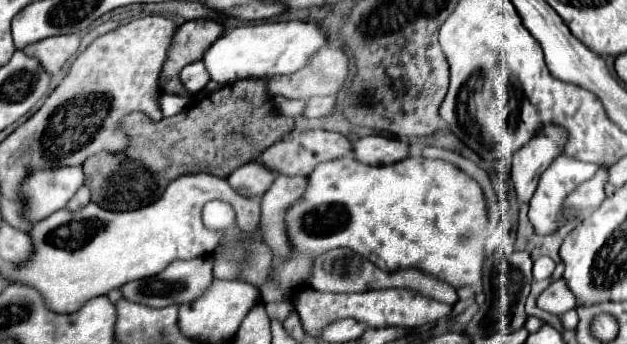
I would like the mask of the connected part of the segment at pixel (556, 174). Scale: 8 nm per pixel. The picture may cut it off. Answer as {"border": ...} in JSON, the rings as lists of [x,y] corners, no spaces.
{"border":[[[558,157],[552,161],[552,165],[542,173],[540,177],[540,183],[538,183],[538,189],[534,193],[534,197],[530,199],[530,211],[528,211],[528,217],[534,225],[534,231],[538,235],[548,235],[552,231],[558,231],[564,223],[558,219],[558,213],[562,209],[562,201],[568,193],[572,193],[580,183],[592,179],[598,171],[598,165],[594,163],[582,163],[582,161],[576,161],[576,159],[570,159],[570,157]]]}

